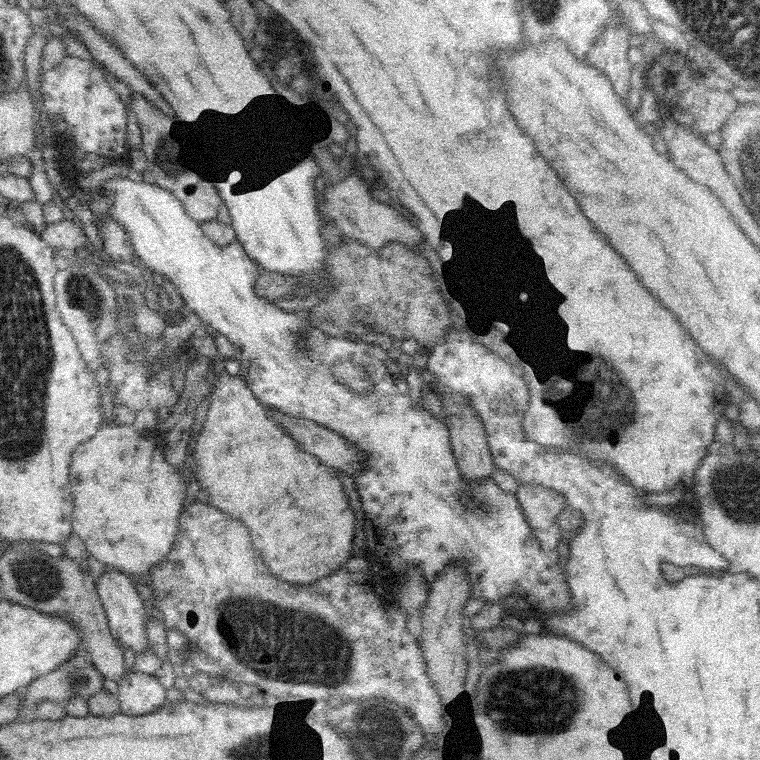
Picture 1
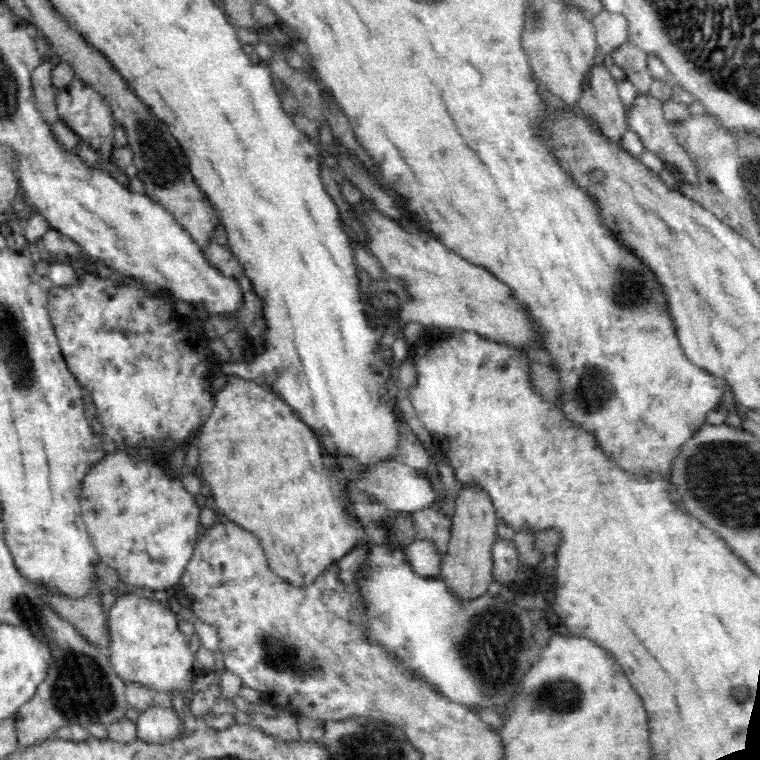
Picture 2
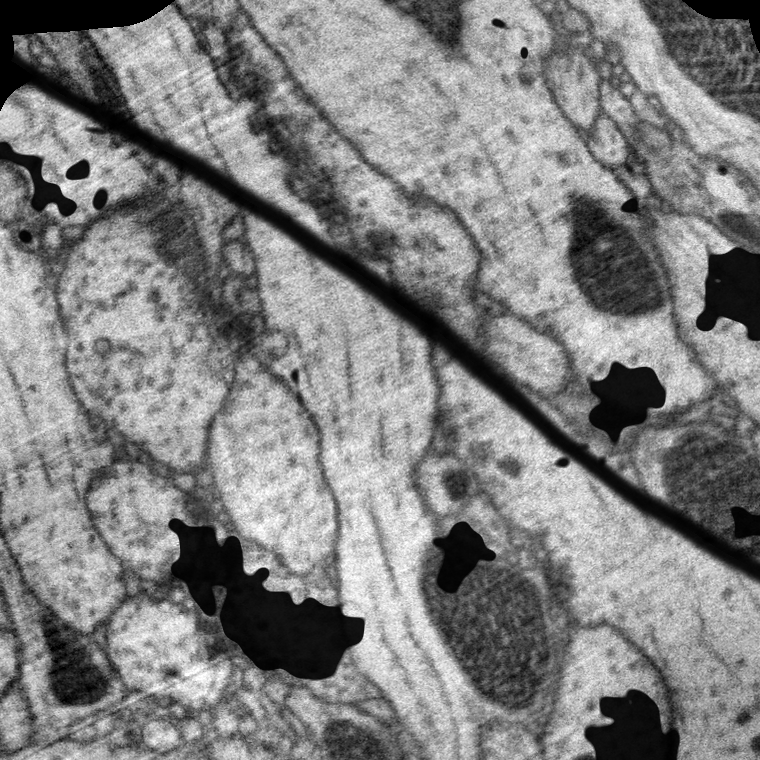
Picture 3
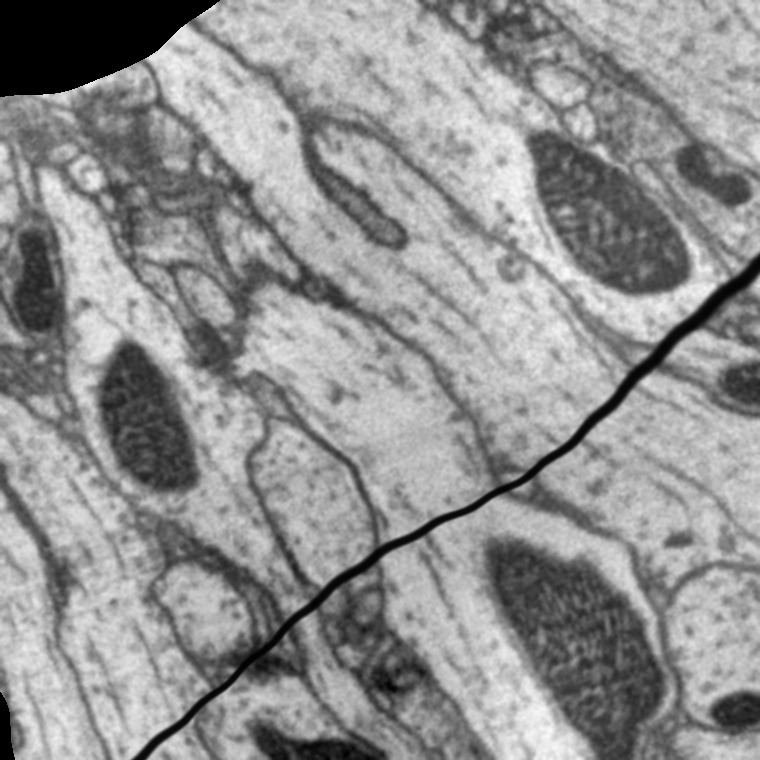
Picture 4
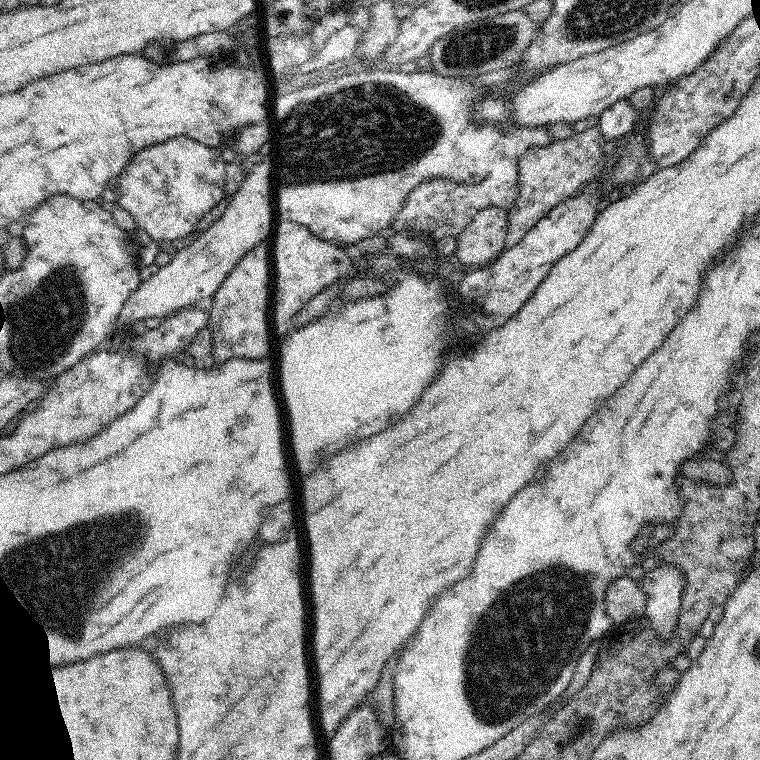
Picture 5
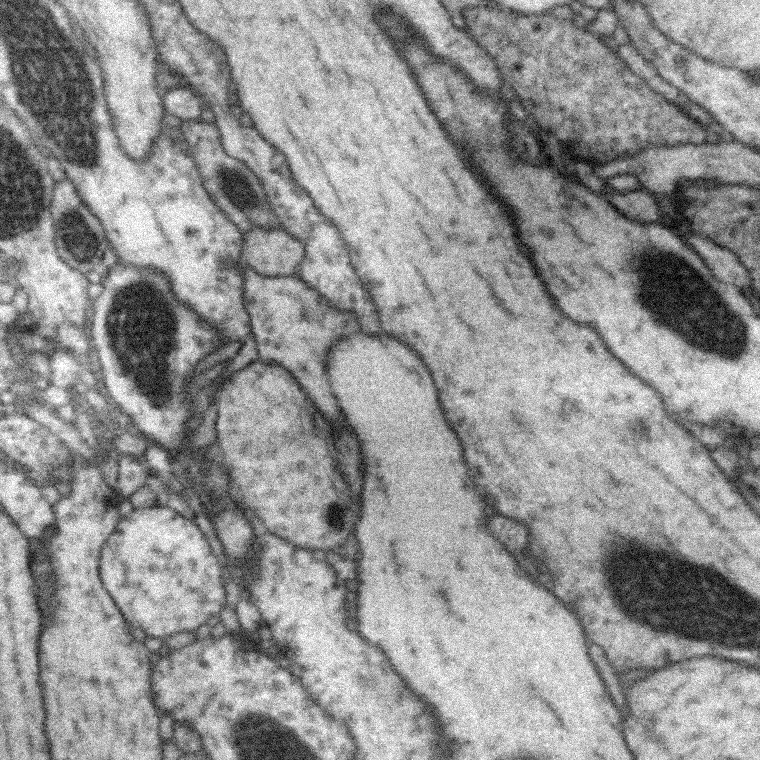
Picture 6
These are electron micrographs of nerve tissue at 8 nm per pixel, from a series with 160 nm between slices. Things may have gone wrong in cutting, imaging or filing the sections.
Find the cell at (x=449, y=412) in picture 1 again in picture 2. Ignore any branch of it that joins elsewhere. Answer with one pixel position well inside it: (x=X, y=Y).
(x=468, y=567)

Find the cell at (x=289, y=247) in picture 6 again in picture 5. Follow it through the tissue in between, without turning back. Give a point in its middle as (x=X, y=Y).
(x=483, y=240)

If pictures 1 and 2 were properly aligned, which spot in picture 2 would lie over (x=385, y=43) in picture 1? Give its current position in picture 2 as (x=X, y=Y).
(x=371, y=37)

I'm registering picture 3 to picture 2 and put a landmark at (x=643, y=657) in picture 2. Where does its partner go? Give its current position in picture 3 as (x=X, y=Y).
(x=652, y=633)

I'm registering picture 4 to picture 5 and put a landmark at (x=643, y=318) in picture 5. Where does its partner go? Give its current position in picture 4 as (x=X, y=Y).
(x=308, y=101)

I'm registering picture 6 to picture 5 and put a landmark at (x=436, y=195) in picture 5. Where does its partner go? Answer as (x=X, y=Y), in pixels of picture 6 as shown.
(x=209, y=275)

